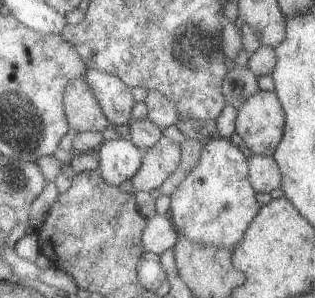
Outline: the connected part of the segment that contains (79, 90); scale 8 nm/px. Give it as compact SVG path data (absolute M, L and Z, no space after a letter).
M85 76L70 82L65 99L71 126L78 133L104 132L108 126L112 125L101 100Z

